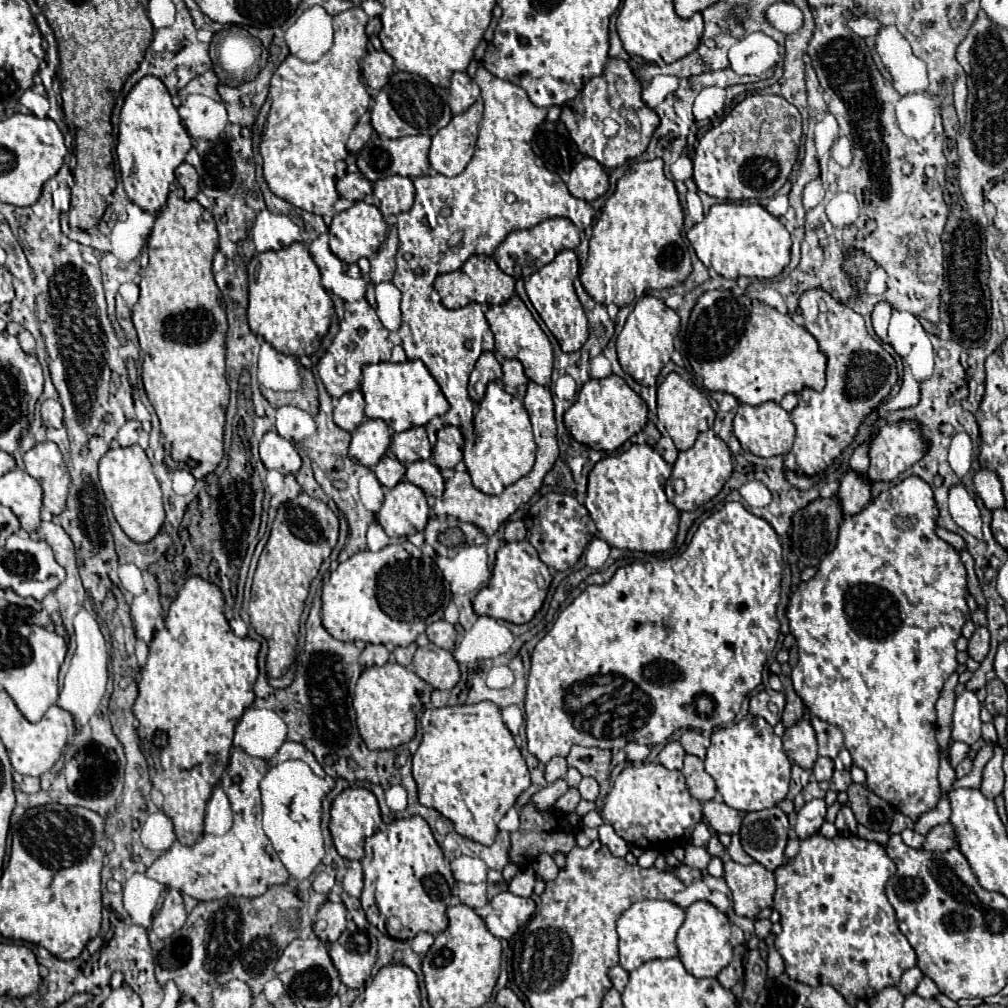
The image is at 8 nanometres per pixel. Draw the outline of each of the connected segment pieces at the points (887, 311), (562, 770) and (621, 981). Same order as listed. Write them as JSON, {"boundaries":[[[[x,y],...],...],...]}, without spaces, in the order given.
{"boundaries":[[[[887,302],[878,303],[872,312],[872,325],[875,333],[884,342],[890,343],[888,338],[888,325],[892,314],[892,308]]],[[[554,756],[554,758],[546,764],[546,772],[544,772],[546,782],[550,784],[550,782],[554,782],[554,780],[558,780],[558,778],[564,778],[564,776],[566,776],[566,770],[568,770],[568,766],[566,766],[566,758]]],[[[614,966],[614,968],[608,972],[608,976],[610,976],[612,986],[614,986],[618,992],[622,992],[624,986],[628,984],[628,972],[626,972],[622,966]]]]}

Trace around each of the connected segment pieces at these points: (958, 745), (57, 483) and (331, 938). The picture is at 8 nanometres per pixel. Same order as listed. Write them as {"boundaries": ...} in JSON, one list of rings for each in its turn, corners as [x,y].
{"boundaries":[[[[955,741],[952,743],[950,749],[951,749],[950,750],[951,767],[953,770],[955,770],[959,762],[962,761],[962,759],[964,759],[965,757],[964,753],[966,753],[966,757],[967,757],[967,753],[970,747],[962,742]]],[[[42,442],[24,454],[26,472],[36,478],[44,490],[44,510],[50,514],[62,514],[68,496],[68,472],[66,462],[54,442]]],[[[326,902],[316,914],[314,934],[324,944],[332,944],[340,938],[340,934],[344,930],[346,930],[346,908],[344,908],[344,904]]]]}

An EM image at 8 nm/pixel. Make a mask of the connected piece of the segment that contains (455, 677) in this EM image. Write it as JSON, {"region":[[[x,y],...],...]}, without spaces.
{"region":[[[434,644],[426,648],[418,648],[412,660],[412,666],[414,666],[414,672],[424,682],[428,682],[432,688],[438,688],[438,690],[450,690],[460,680],[460,668],[452,652],[442,650]]]}

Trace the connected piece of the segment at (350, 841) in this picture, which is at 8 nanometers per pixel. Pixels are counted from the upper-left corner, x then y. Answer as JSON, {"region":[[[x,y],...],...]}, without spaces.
{"region":[[[348,788],[336,796],[330,808],[330,834],[338,854],[346,860],[362,860],[364,858],[364,840],[374,834],[374,828],[382,824],[380,808],[376,796],[366,788]]]}

